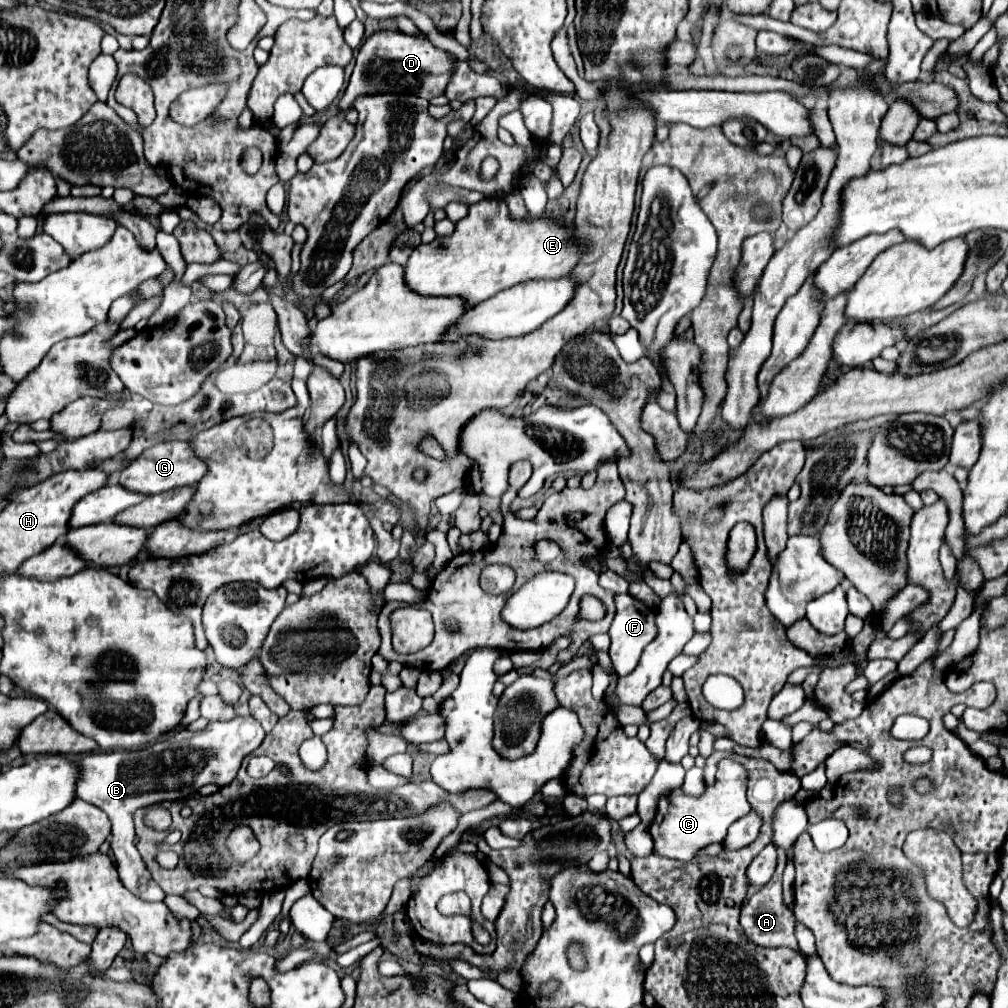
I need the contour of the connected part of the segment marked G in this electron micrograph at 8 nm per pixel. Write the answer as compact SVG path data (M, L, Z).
M174 440L174 442L162 442L148 450L144 450L136 460L132 460L122 472L120 472L120 486L140 492L140 494L160 494L178 486L192 486L198 484L202 474L206 474L206 462L196 456L196 452L190 448L188 442Z

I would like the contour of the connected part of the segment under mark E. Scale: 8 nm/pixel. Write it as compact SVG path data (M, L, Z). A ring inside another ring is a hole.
M484 198L470 206L468 216L456 224L452 236L420 244L412 252L406 264L406 282L418 294L464 296L476 306L518 282L566 276L586 252L588 248L578 238L574 224L568 228L566 220L546 216L518 220L510 216L504 200Z

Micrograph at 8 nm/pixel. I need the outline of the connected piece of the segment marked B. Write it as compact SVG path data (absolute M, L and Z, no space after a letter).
M236 716L230 722L208 724L200 736L188 732L186 728L178 728L178 732L168 740L160 740L148 748L90 754L78 762L78 798L98 806L108 814L112 822L112 852L116 858L116 868L132 894L138 894L148 902L162 902L166 896L162 888L152 880L134 846L132 814L142 806L186 798L206 784L230 784L236 778L242 760L262 744L264 736L266 732L252 716Z

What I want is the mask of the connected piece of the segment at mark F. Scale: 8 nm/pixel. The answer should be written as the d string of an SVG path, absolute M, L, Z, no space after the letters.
M618 594L616 596L616 616L614 616L614 622L612 622L608 634L612 638L612 644L610 644L612 664L614 664L616 672L618 672L618 676L626 676L626 674L630 674L636 668L636 664L638 664L638 660L642 656L642 650L658 634L658 628L656 628L656 612L650 610L642 602L636 602L628 594Z

